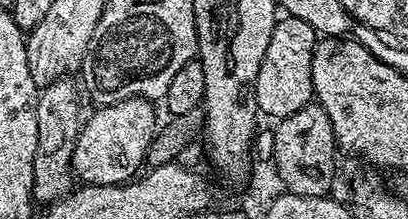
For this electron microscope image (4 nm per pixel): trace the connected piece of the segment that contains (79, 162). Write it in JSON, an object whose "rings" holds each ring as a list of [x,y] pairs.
{"rings":[[[130,97],[112,105],[98,106],[94,110],[96,113],[82,122],[76,139],[72,155],[74,176],[85,185],[122,185],[132,180],[144,168],[147,149],[157,132],[155,108],[143,97]]]}

